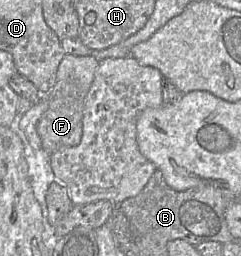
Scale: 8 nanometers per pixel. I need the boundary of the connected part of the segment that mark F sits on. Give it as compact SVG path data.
M64 55L56 73L54 87L47 94L48 108L37 123L42 149L49 155L62 147L77 146L82 137L85 98L94 79L99 62L92 56Z

